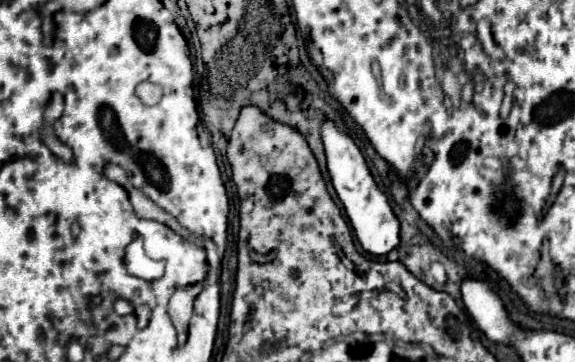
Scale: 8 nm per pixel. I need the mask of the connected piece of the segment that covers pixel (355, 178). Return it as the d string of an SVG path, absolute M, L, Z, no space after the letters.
M328 119L322 125L322 141L324 141L324 151L326 151L326 159L328 159L328 171L332 177L332 185L338 193L338 199L344 205L344 211L354 227L354 233L356 233L360 245L368 253L386 255L400 241L400 223L390 207L388 197L376 187L376 183L366 167L366 161L364 161L360 149L356 147L356 143L352 141L352 137L348 137L346 133L340 133L336 129L336 125Z

